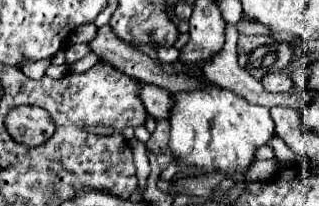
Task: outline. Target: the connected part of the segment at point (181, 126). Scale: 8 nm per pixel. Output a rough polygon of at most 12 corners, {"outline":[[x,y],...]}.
{"outline":[[233,91],[177,93],[177,165],[243,183],[275,135],[269,109]]}

